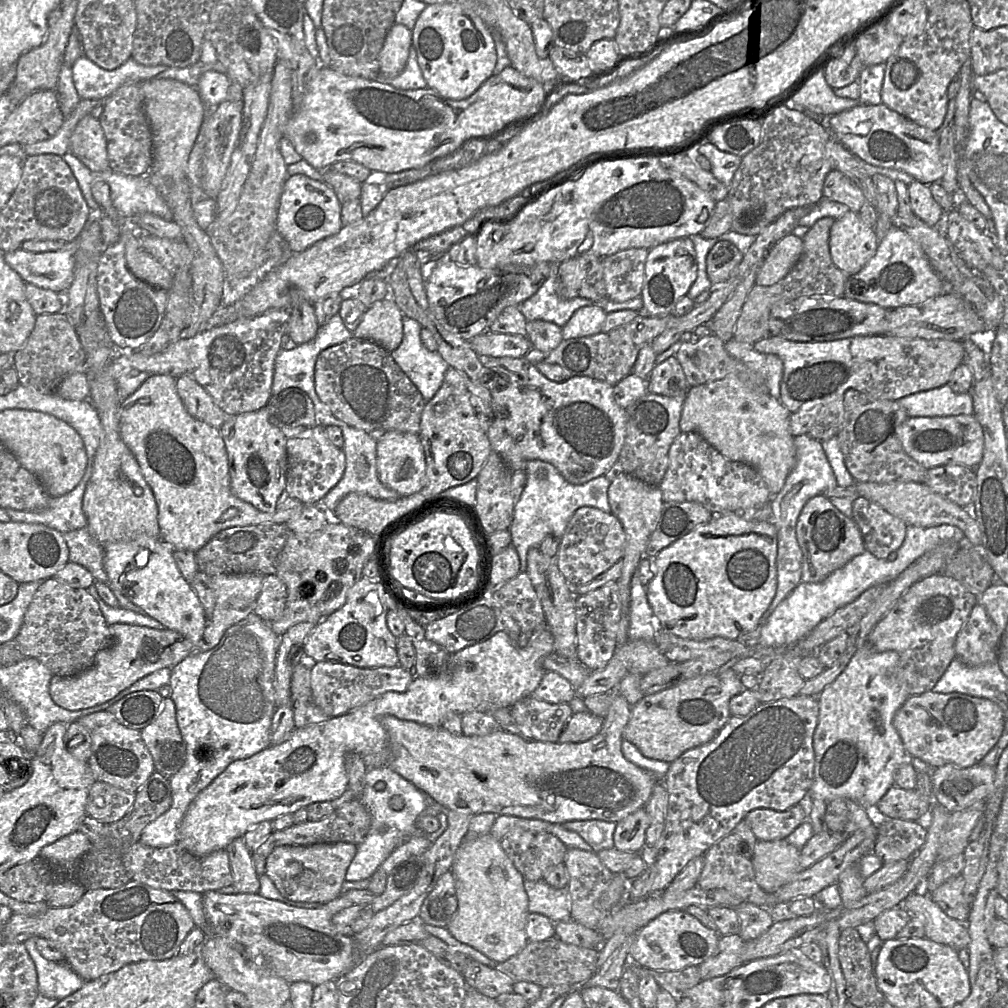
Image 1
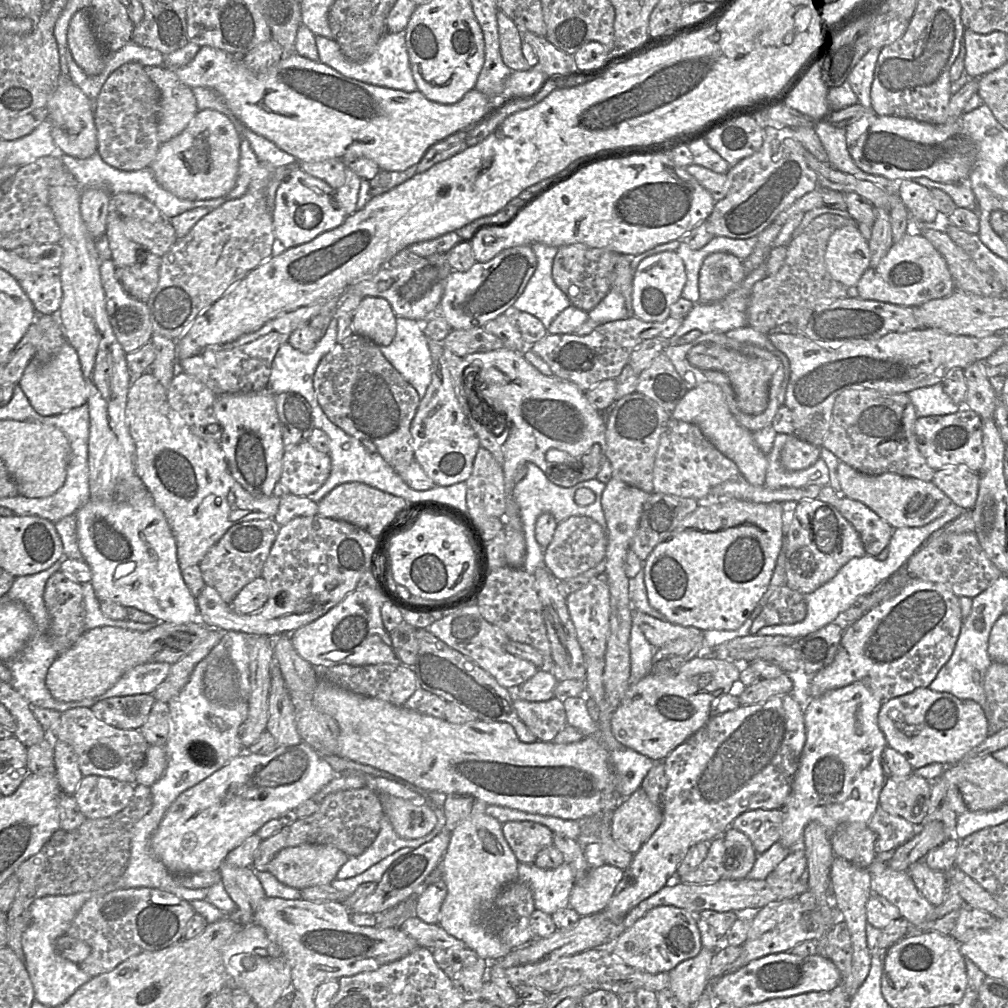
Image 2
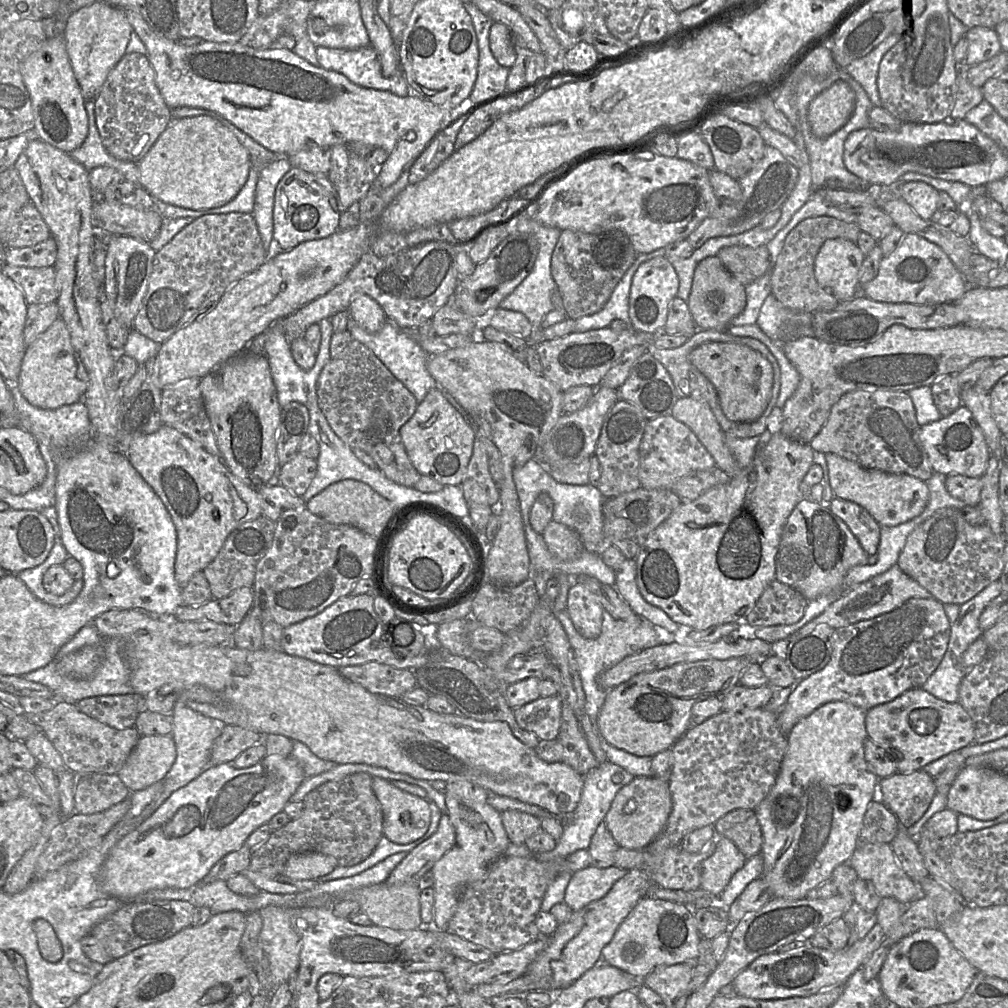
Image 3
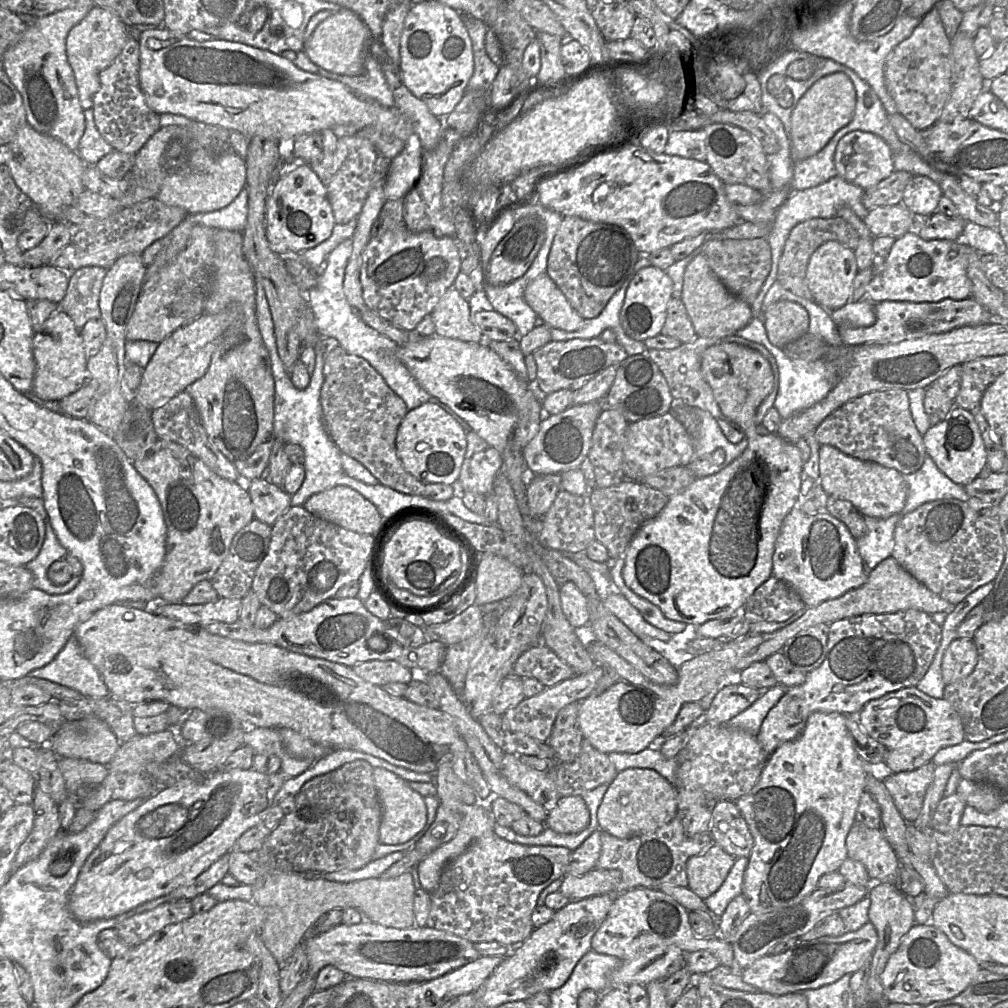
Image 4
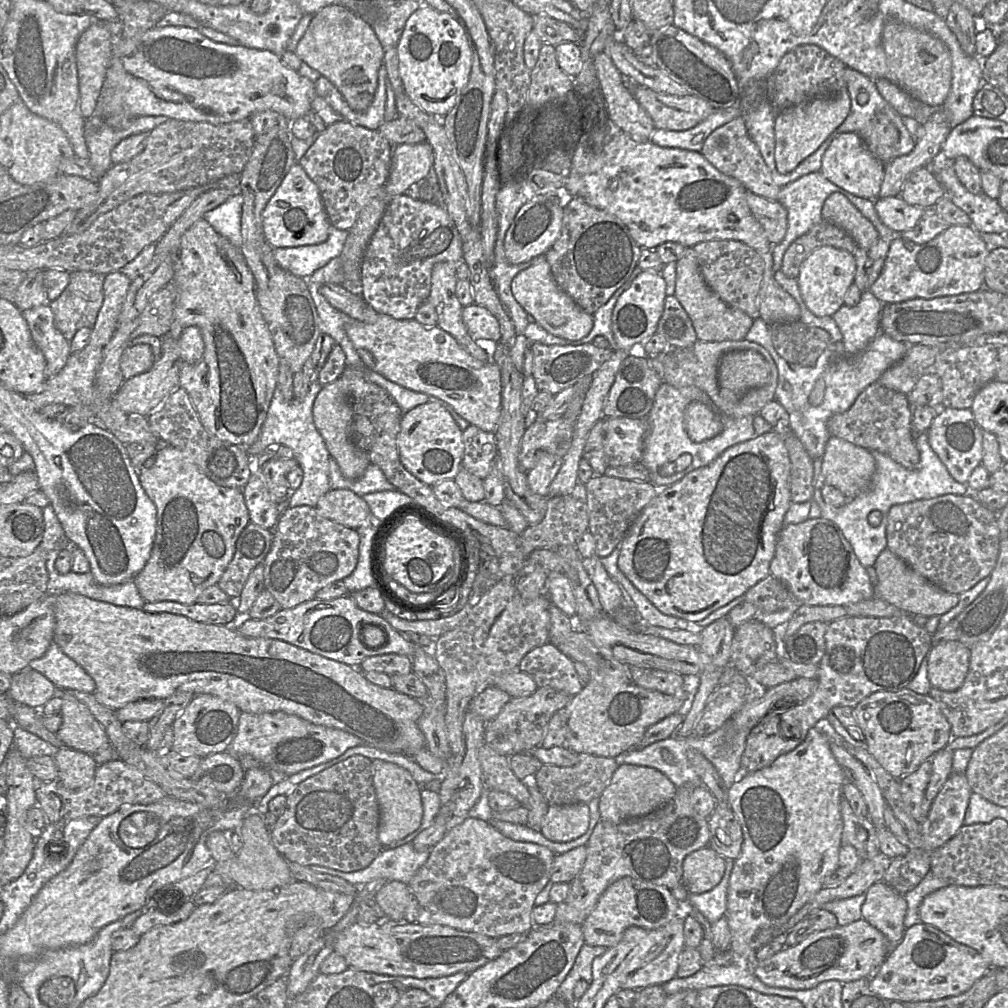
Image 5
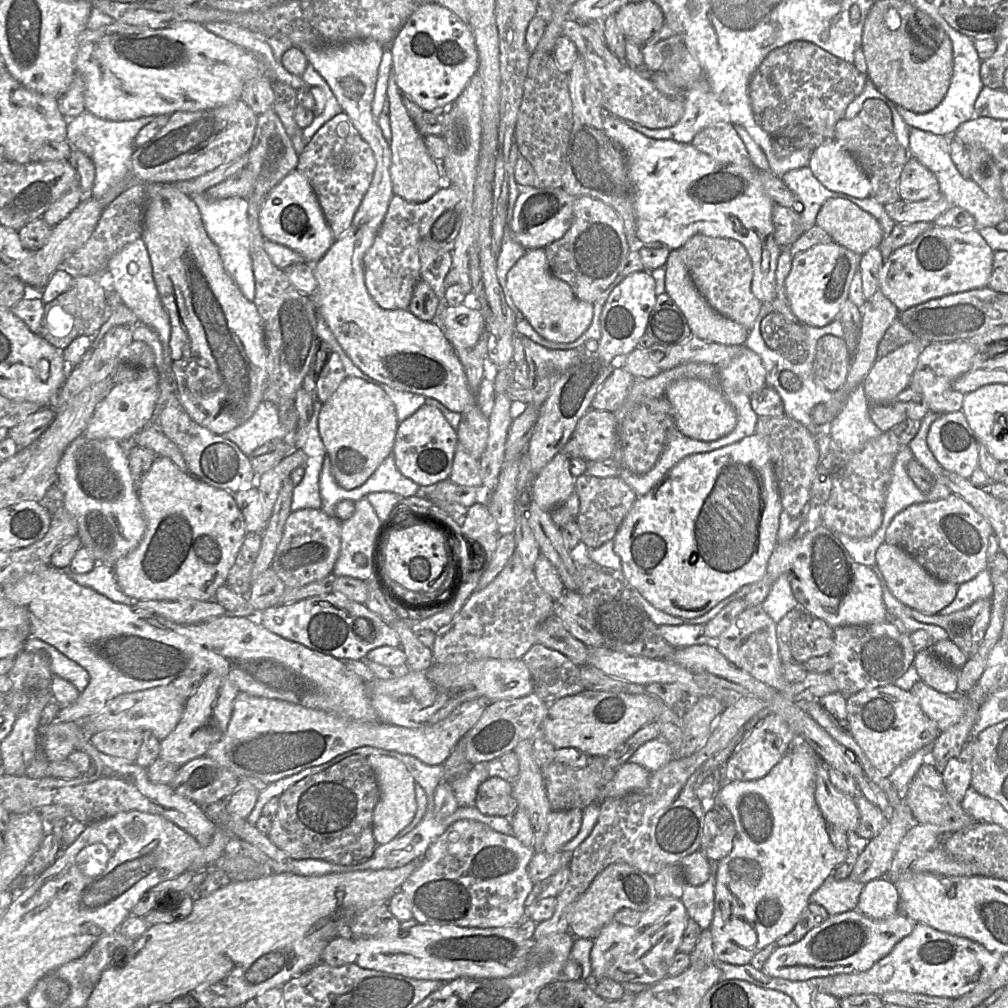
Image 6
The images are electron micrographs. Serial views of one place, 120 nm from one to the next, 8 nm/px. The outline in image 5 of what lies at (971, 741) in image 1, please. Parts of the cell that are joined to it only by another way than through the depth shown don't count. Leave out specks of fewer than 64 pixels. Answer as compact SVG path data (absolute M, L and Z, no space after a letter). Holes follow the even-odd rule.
M907 688L898 691L875 692L853 708L853 712L866 738L867 751L885 771L897 780L915 772L923 762L946 747L953 739L951 726L938 703L929 695L917 694Z

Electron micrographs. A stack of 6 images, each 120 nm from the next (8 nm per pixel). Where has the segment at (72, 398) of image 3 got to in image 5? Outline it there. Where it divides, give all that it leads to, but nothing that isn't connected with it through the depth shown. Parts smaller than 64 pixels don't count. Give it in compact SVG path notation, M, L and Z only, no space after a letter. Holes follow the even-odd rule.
M43 304L23 310L33 341L46 360L47 377L57 374L66 364L70 351L70 342L55 327L50 305Z

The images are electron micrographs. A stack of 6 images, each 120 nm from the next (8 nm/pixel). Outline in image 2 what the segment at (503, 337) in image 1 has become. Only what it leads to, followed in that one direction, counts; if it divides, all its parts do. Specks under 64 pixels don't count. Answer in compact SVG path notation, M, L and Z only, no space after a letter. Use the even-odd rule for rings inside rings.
M483 327L451 330L442 344L460 357L505 347L499 337L487 332Z

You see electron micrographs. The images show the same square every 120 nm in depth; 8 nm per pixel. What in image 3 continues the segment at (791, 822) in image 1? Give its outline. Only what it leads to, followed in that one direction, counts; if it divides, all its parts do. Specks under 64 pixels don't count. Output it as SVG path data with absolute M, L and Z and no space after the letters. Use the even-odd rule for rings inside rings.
M735 809L719 818L714 832L732 841L749 859L761 852L763 834L753 809Z

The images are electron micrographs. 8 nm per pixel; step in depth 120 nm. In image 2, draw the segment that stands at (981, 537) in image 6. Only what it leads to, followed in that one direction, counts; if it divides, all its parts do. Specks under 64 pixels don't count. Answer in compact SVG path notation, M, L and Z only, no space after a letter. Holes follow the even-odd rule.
M974 532L947 533L927 539L904 565L910 578L944 585L956 596L975 598L1003 574L988 558Z

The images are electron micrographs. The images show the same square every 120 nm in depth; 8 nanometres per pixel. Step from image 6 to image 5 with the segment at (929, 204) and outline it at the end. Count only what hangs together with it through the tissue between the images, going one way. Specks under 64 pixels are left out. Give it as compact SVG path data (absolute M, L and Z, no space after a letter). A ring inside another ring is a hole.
M900 196L878 197L874 204L881 222L899 234L912 229L927 211L922 207L907 204Z

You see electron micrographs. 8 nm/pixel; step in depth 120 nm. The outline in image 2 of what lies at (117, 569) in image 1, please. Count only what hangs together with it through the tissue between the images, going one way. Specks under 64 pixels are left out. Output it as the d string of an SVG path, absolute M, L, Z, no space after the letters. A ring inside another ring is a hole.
M143 488L117 500L90 498L75 514L77 539L83 560L92 572L91 584L99 602L111 601L133 607L154 616L158 622L187 624L200 622L196 598L185 584L177 557L177 544L164 513L156 506L151 493ZM122 563L133 565L133 572L116 579L114 572Z

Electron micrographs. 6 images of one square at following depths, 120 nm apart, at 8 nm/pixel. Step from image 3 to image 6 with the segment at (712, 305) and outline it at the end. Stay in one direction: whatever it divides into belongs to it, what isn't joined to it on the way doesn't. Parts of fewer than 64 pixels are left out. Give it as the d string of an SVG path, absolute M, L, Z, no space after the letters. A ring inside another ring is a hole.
M679 249L670 251L665 265L665 293L670 296L684 314L692 334L706 342L723 345L744 345L749 331L711 307L692 282Z

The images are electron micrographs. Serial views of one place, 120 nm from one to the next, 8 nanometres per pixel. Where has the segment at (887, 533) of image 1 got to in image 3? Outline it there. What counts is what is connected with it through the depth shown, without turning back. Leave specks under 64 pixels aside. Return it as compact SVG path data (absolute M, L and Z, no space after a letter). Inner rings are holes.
M839 498L832 499L829 508L846 523L869 556L877 553L881 525L865 508L855 502Z

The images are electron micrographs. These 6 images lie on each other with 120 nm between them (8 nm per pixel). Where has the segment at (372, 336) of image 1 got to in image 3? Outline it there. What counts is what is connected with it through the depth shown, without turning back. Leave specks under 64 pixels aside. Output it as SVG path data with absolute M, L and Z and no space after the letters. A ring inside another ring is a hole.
M355 294L349 305L350 317L364 330L376 333L386 324L388 318L373 298L366 294Z

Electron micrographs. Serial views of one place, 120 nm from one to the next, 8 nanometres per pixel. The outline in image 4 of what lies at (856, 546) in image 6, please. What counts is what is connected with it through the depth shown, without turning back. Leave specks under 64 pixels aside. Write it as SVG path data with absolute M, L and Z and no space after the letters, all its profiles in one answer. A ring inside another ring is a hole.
M901 512L885 519L865 516L867 533L856 539L856 544L867 569L873 570L881 561L892 556L895 526L902 517Z

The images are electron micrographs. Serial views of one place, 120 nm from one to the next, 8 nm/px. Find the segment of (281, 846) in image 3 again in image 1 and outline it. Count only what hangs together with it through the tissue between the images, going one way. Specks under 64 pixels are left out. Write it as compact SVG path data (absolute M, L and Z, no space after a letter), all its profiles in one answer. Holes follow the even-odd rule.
M359 798L343 803L329 816L318 821L306 821L282 831L273 831L253 851L253 865L258 876L265 873L266 860L276 847L285 845L312 845L318 843L351 843L360 845L371 827L371 815Z

